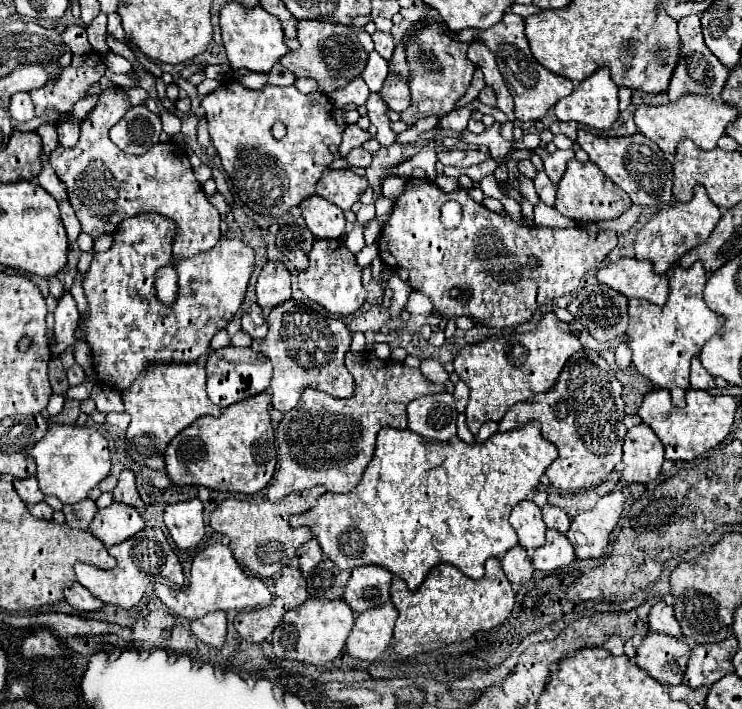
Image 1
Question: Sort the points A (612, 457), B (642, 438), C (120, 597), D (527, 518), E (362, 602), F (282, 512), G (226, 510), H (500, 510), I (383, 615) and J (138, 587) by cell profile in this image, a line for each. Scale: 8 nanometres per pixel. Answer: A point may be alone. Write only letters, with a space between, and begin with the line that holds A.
A
B
C J
D
E
F G
H
I

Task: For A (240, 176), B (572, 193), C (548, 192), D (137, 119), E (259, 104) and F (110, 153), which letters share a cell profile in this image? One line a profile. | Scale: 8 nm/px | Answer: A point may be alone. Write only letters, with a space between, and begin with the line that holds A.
A E
B
C
D
F

